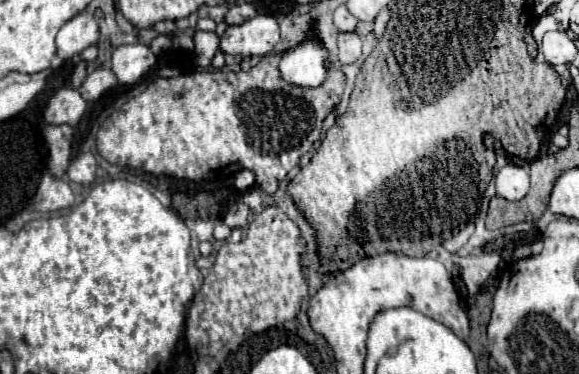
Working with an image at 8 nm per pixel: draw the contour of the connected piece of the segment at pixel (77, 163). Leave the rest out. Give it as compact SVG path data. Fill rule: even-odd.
M90 152L78 154L78 156L70 162L70 166L68 166L68 170L66 170L68 178L70 178L72 182L80 182L80 184L90 184L90 182L94 180L94 172L96 172L96 158L94 158L94 154L90 154Z

